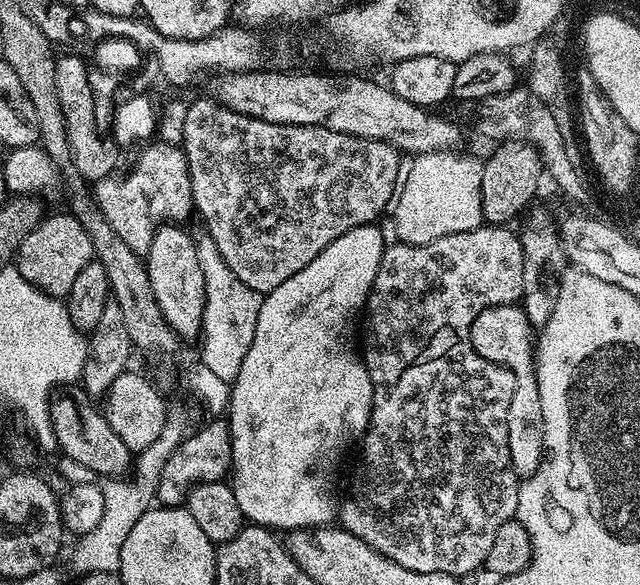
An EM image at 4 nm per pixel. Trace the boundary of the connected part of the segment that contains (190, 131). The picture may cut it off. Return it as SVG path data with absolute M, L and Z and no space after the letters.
M213 98L207 100L190 100L186 105L187 117L184 118L183 140L180 145L183 152L186 153L188 170L190 171L190 181L192 182L192 198L194 199L194 212L202 215L201 223L208 230L216 242L217 249L223 255L224 262L232 274L244 282L245 286L263 294L276 290L280 282L288 282L292 274L299 270L304 270L320 250L324 250L336 238L348 234L348 230L359 228L365 224L375 223L382 211L391 207L396 193L394 187L397 182L397 170L400 163L400 153L398 149L392 147L388 142L379 140L365 140L352 134L340 134L336 130L327 128L317 128L316 126L296 126L295 124L273 124L264 122L260 118L252 118L240 114L231 108L225 108Z

